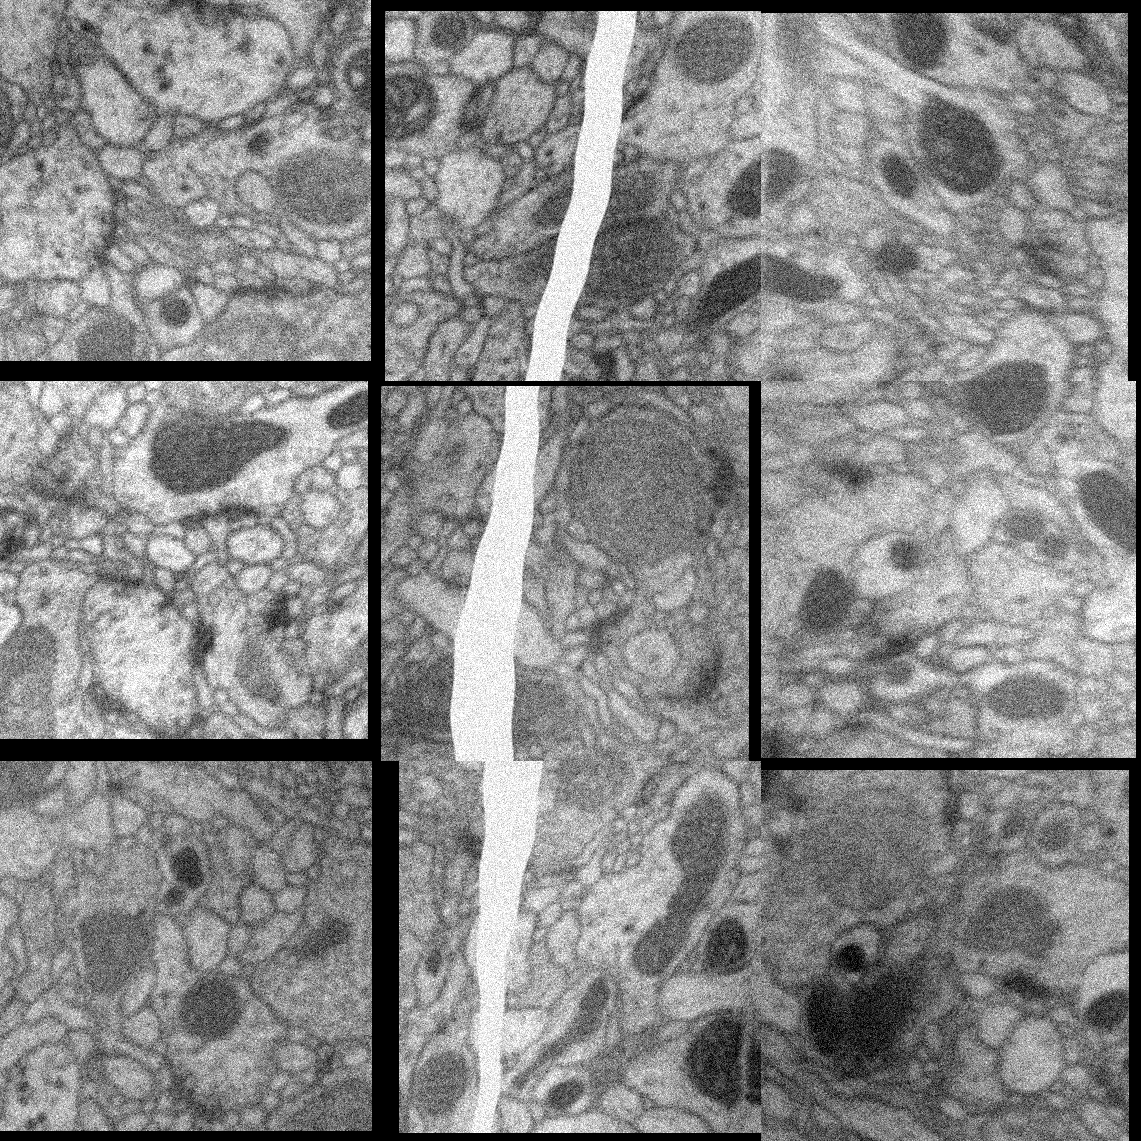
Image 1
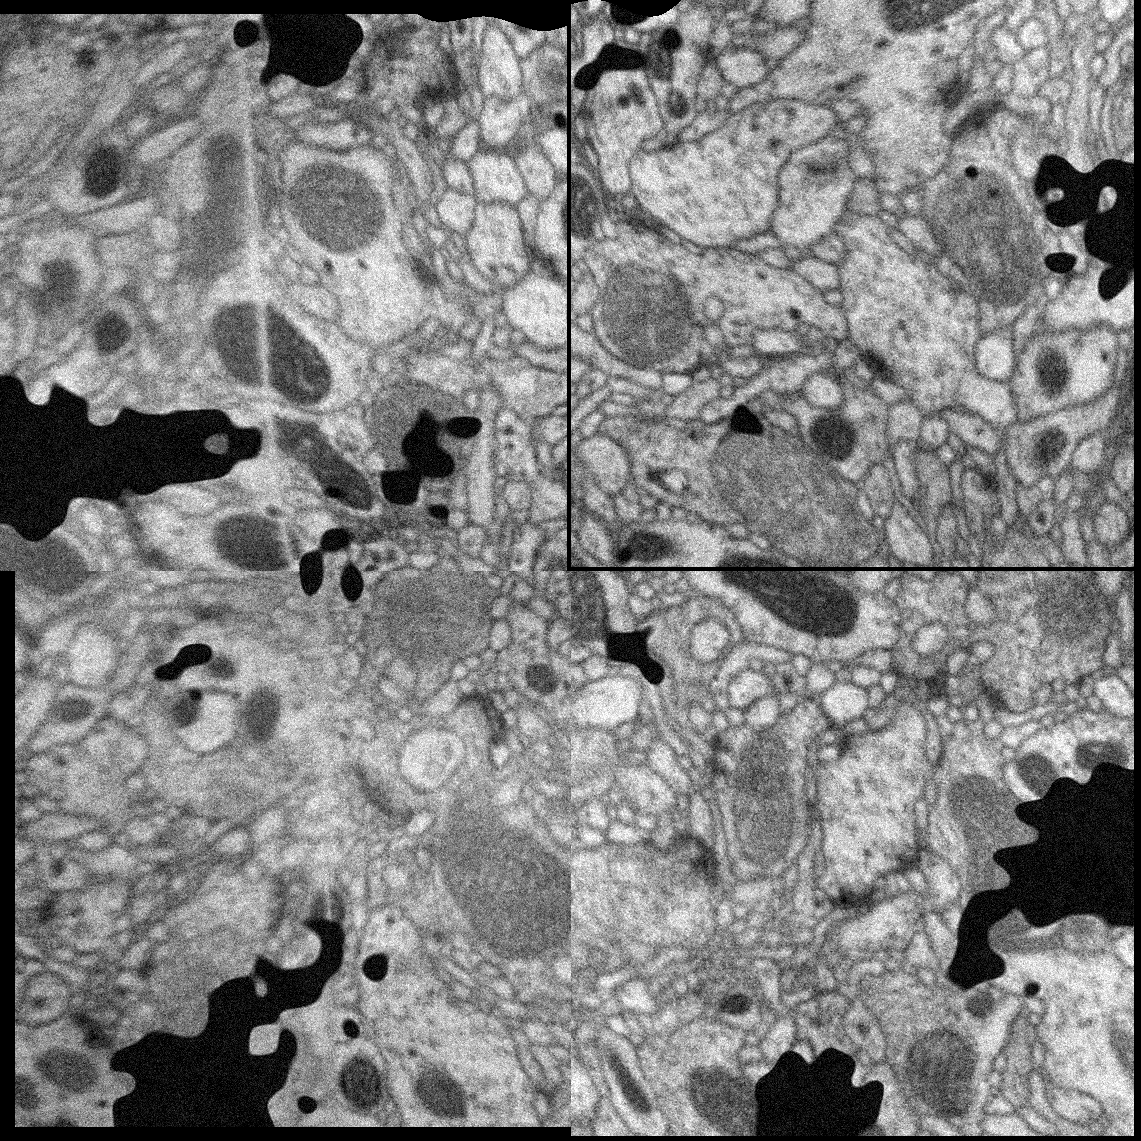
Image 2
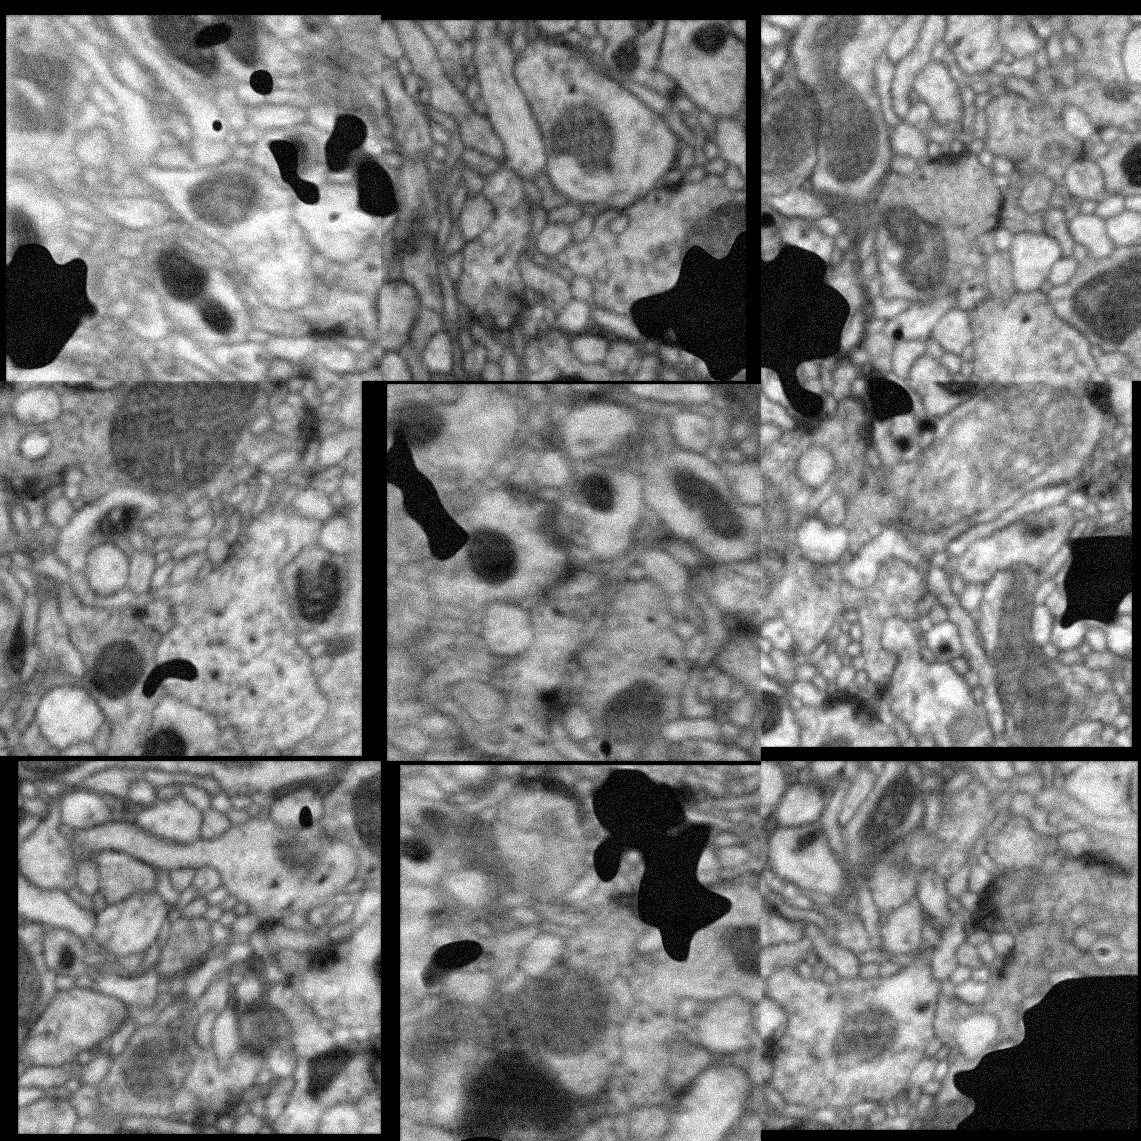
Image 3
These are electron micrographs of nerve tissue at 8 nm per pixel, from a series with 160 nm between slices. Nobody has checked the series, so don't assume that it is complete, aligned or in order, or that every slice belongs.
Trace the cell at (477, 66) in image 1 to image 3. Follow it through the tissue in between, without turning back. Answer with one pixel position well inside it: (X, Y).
(172, 820)

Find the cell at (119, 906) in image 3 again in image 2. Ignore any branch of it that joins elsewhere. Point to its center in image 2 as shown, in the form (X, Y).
(546, 313)

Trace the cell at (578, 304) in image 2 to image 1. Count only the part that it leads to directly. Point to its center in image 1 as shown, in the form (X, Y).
(393, 182)

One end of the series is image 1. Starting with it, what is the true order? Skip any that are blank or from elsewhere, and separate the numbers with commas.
1, 2, 3

